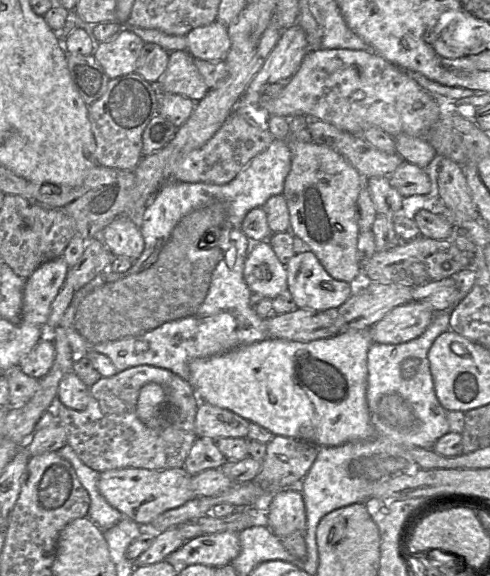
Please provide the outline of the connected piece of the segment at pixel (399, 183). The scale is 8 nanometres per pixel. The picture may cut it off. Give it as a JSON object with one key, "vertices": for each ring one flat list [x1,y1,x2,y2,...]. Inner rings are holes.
{"vertices":[[403,161,401,165,387,176,403,198,412,196,433,195,433,184,425,169,417,165]]}

